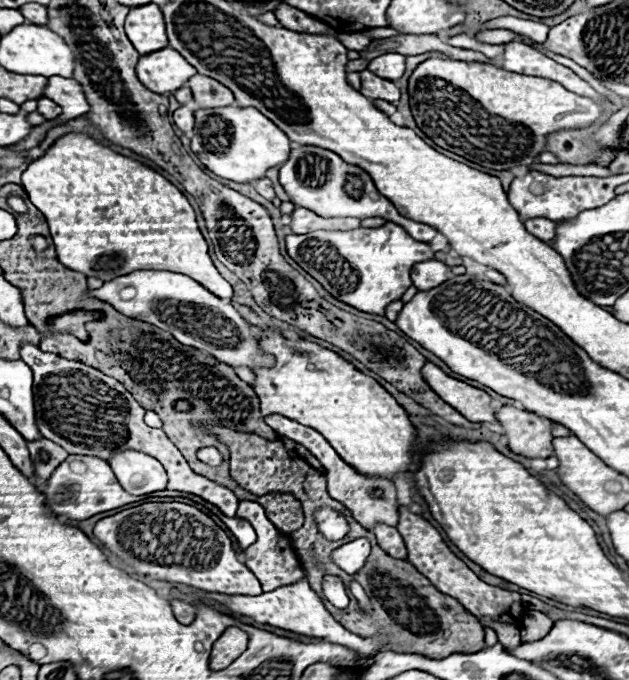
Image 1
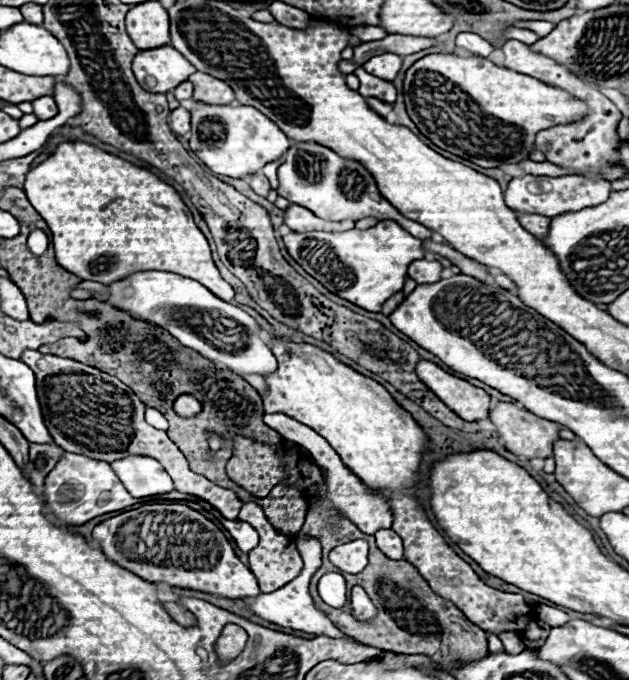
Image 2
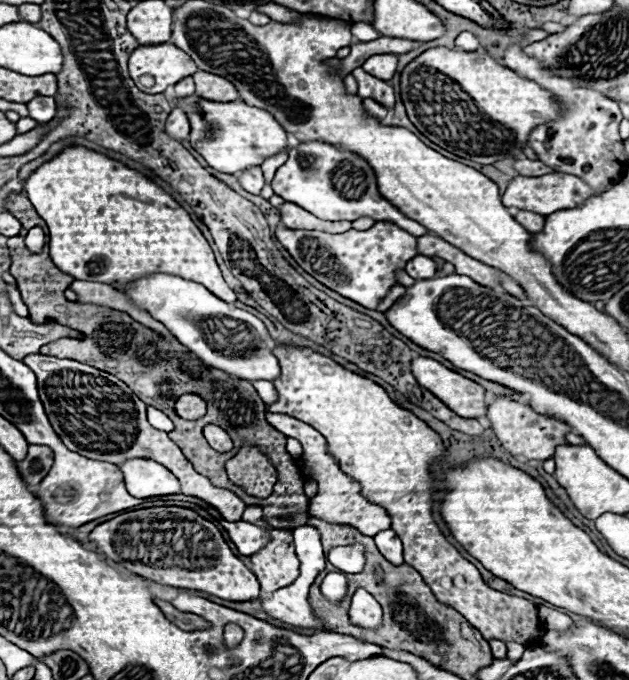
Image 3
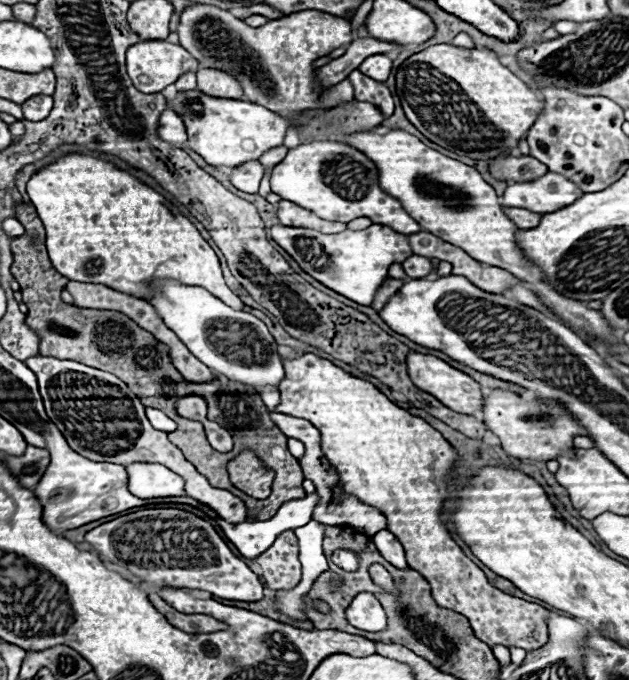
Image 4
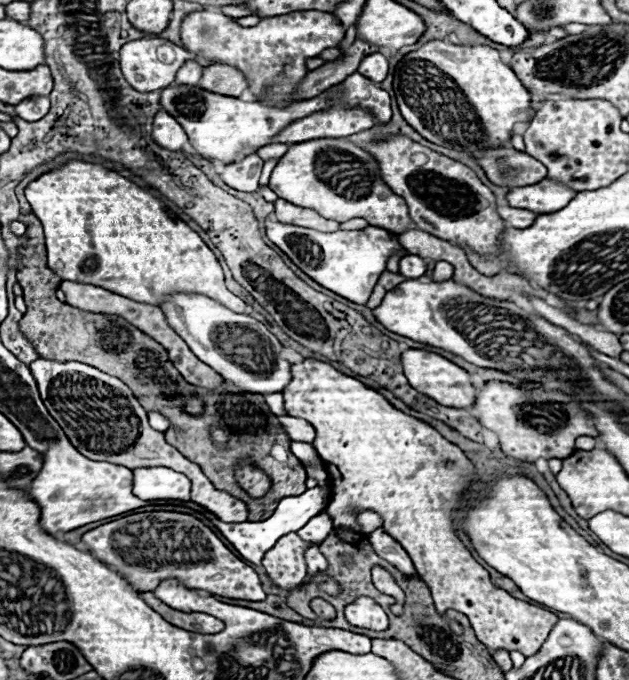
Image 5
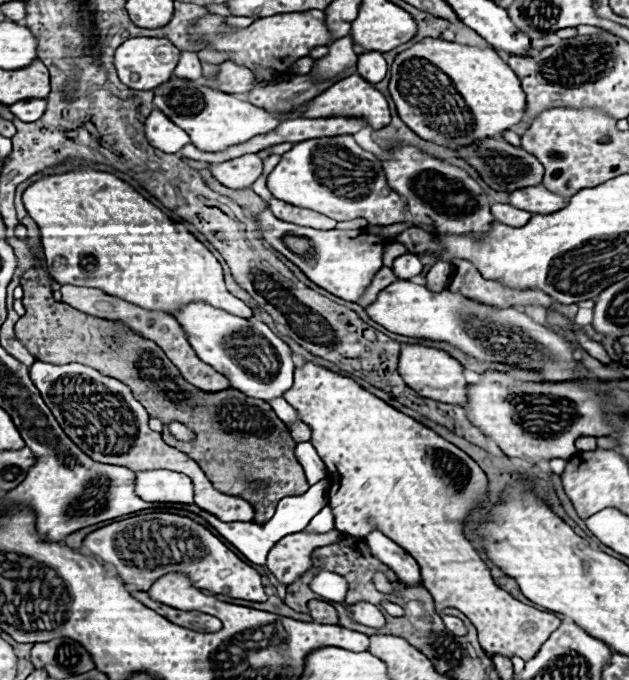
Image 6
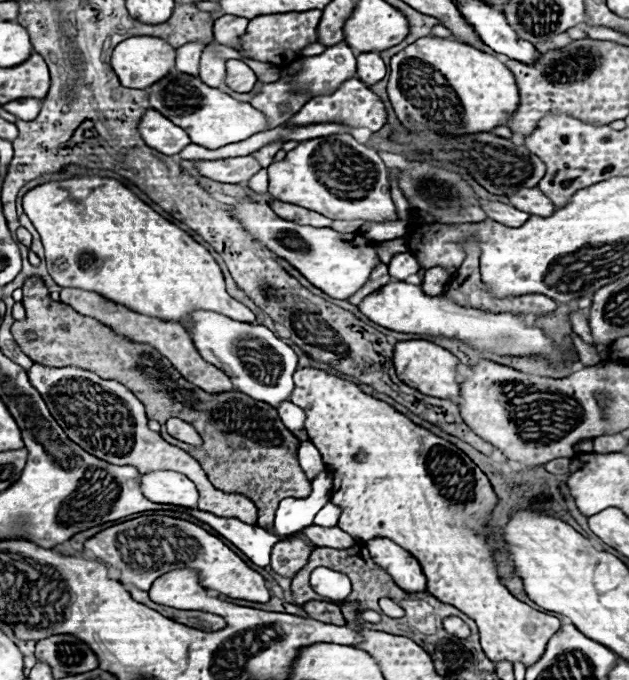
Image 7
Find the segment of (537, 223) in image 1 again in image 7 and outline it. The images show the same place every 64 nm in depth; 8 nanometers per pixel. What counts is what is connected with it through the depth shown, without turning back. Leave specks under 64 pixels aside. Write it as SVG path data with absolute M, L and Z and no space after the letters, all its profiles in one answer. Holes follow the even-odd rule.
M484 200L482 202L482 210L486 212L488 218L492 218L492 220L496 220L500 224L506 224L506 226L522 226L528 220L526 212L520 212L514 206L502 204L502 202Z

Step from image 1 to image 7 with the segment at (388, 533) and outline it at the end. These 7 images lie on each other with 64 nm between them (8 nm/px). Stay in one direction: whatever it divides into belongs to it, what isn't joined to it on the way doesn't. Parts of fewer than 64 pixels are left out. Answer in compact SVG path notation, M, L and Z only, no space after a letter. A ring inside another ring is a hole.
M372 538L366 544L374 562L384 568L392 580L406 592L426 592L426 576L414 556L410 556L404 548L398 548L392 540Z

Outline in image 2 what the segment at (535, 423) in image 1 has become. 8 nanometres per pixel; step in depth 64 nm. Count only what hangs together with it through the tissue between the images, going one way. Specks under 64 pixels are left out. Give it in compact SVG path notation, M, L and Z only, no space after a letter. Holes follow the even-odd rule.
M500 402L496 408L490 410L490 420L494 422L498 436L504 440L504 446L508 452L524 458L550 458L552 456L552 446L556 440L560 440L558 432L562 430L560 424L538 418L536 414L518 408L512 402Z

